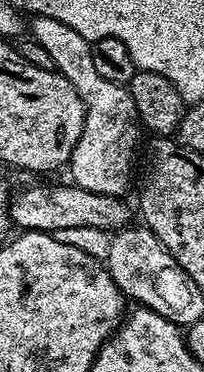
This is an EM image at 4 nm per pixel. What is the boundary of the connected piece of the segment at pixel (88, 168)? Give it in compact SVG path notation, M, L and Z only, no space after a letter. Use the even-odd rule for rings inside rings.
M33 16L31 21L31 38L45 47L54 60L55 70L74 87L84 104L82 135L68 164L71 182L96 194L123 196L132 179L132 165L142 134L133 97L127 86L112 83L95 70L92 44L78 31L50 16Z

